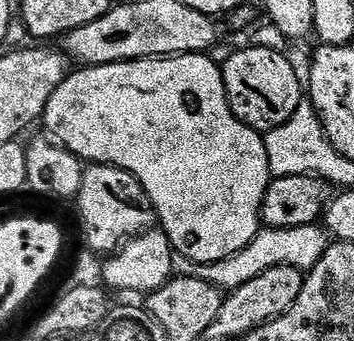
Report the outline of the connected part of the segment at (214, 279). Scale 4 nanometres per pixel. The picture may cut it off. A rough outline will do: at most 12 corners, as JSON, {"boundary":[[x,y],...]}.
{"boundary":[[316,225],[264,227],[222,261],[173,254],[173,276],[231,293],[278,265],[305,273],[326,253]]}

